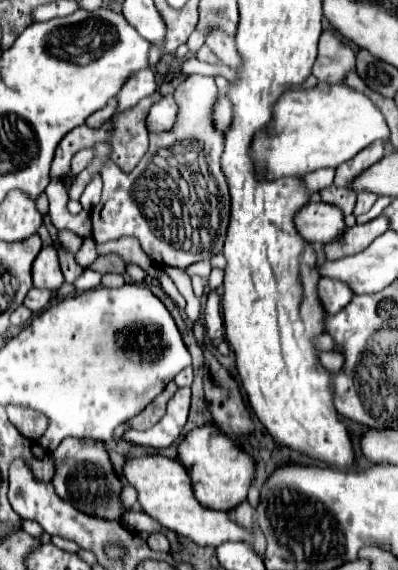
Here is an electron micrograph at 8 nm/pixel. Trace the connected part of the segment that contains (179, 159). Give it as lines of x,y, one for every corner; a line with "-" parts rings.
186,76
174,92
178,104
176,126
162,134
150,134
150,148
132,172
126,174
116,164
102,168
102,200
91,211
92,238
96,242
134,236
154,264
174,268
188,268
222,252
230,218
230,194
220,170
224,136
214,126
218,96
214,78

